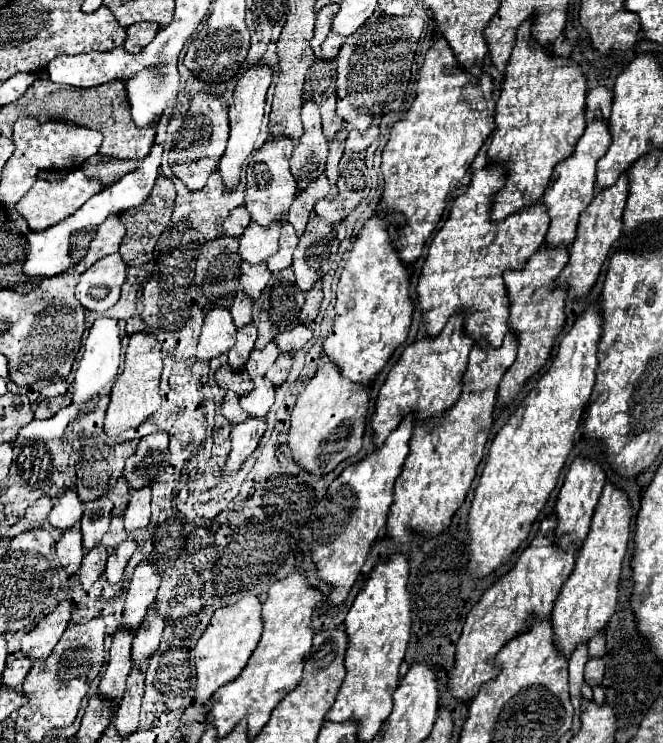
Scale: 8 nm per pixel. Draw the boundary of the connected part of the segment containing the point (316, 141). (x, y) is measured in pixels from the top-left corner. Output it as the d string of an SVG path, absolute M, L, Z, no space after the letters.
M313 100L303 102L303 136L295 142L291 156L291 172L299 188L305 188L317 180L325 170L325 160L329 154L329 140L323 136L319 106Z

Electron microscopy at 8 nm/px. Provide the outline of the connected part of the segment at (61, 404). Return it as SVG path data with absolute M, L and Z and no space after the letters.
M67 392L65 395L46 399L48 400L49 409L55 415L58 412L58 410L68 406L71 403L72 394L70 392Z

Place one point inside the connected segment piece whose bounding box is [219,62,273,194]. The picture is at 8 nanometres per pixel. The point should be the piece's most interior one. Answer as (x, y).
(246, 107)

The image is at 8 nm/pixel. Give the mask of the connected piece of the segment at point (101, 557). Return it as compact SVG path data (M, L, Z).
M97 544L93 550L85 554L83 564L79 568L79 580L83 590L89 590L93 582L105 572L105 562L107 562L107 550L103 544Z

